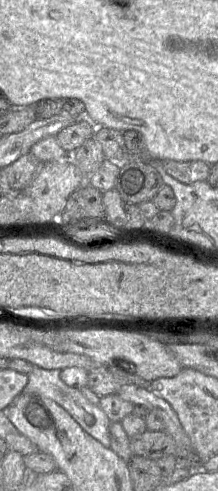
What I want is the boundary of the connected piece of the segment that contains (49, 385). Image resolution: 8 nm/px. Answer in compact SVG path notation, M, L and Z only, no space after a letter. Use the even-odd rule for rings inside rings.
M33 366L32 371L28 374L28 383L24 391L53 400L68 412L85 432L99 441L103 446L110 448L109 427L111 421L98 405L100 397L94 394L88 387L78 389L77 387L68 386L62 381L60 373L61 370L59 369L49 370Z

